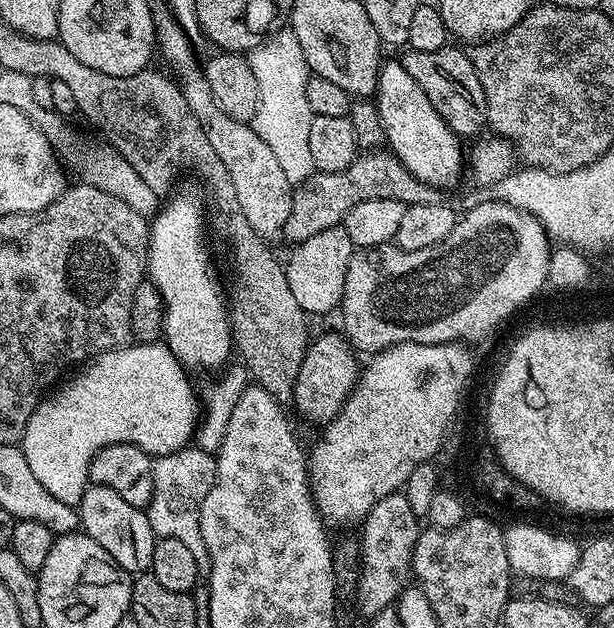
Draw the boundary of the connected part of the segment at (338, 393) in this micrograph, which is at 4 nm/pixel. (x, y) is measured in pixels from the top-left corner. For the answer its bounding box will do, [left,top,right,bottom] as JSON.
[292,333,359,424]

